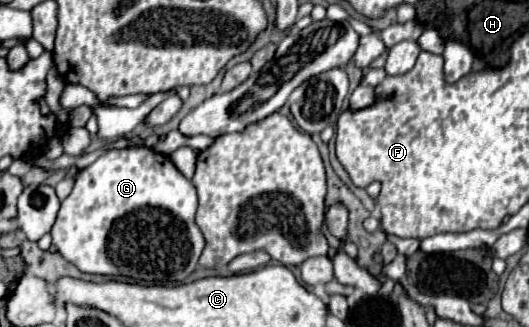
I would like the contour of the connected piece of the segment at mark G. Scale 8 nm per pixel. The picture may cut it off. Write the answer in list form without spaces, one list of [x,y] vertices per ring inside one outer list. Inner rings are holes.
[[[130,147],[130,149],[120,149],[120,151],[108,151],[106,155],[102,155],[100,159],[96,159],[92,165],[88,165],[86,169],[82,169],[74,181],[74,189],[72,193],[62,201],[60,205],[60,211],[58,211],[58,217],[56,217],[56,223],[52,227],[52,241],[58,249],[58,253],[70,261],[72,265],[76,265],[82,273],[90,273],[90,275],[114,275],[114,277],[126,277],[126,279],[132,279],[136,283],[144,283],[144,285],[178,285],[182,281],[186,281],[192,271],[196,269],[198,265],[198,257],[202,253],[202,247],[204,247],[204,237],[202,237],[202,231],[198,229],[196,221],[194,221],[194,215],[196,215],[196,205],[198,205],[198,197],[196,197],[196,191],[194,191],[194,185],[190,179],[186,179],[176,167],[174,163],[170,161],[168,155],[162,155],[162,153],[156,153],[148,147]]]

